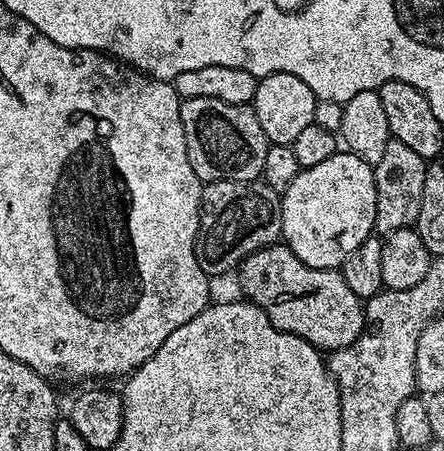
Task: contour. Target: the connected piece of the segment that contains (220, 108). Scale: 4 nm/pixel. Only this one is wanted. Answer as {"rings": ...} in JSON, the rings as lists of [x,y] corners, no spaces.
{"rings":[[[185,99],[180,107],[180,119],[184,123],[184,143],[188,143],[192,171],[196,171],[203,183],[254,183],[261,178],[268,142],[250,105],[220,103],[220,99]]]}

